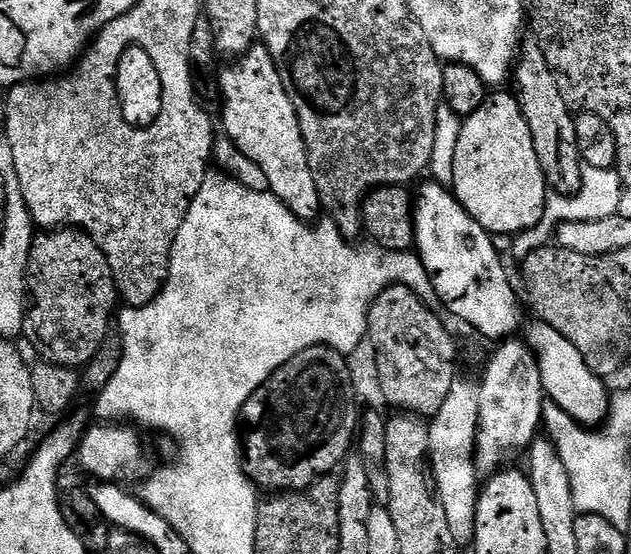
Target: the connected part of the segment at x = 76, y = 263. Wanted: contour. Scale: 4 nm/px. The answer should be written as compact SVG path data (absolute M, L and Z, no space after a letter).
M75 228L45 230L34 235L27 292L31 303L25 310L23 336L37 347L41 355L38 357L74 370L86 365L105 336L110 335L109 319L114 319L119 304L117 279L95 241Z

